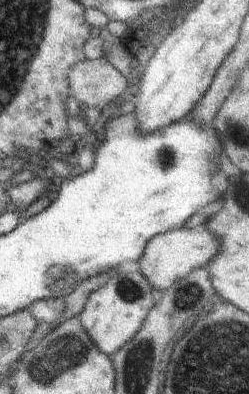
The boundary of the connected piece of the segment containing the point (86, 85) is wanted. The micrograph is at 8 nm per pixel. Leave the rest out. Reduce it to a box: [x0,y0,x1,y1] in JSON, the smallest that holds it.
[69,57,133,109]

